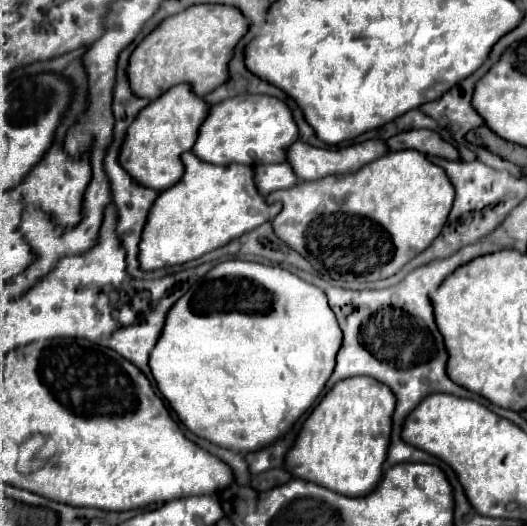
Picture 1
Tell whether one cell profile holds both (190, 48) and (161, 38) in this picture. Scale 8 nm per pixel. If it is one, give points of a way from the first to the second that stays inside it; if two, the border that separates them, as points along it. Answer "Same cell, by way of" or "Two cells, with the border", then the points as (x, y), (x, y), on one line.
Same cell, by way of (179, 36)

